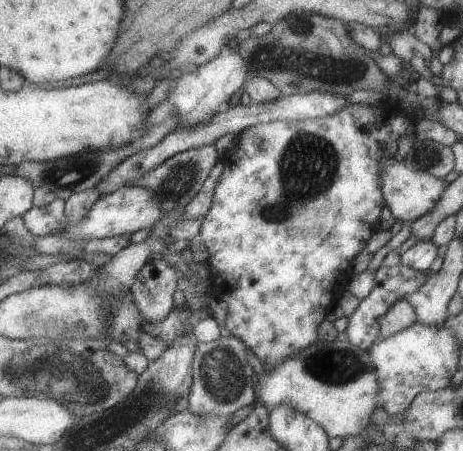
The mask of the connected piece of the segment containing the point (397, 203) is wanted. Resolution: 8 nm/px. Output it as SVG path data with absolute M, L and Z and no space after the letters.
M394 156L383 162L381 170L383 170L381 172L383 198L396 220L403 222L413 222L419 217L425 216L427 212L431 212L447 188L447 182L443 178L437 178L425 171L415 170L409 164L405 164L405 159L395 160Z

